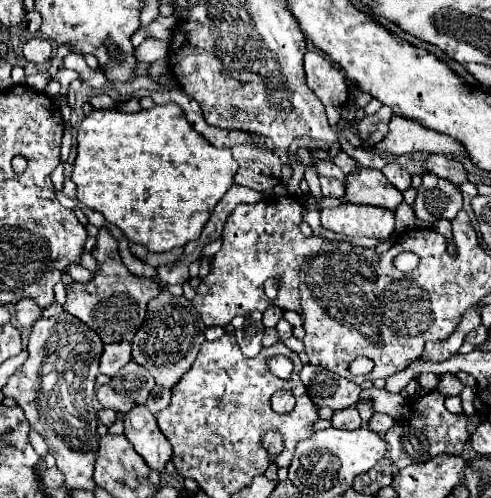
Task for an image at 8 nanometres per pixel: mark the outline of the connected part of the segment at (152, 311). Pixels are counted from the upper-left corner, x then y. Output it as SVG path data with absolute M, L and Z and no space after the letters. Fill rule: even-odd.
M162 287L162 293L148 303L146 321L132 339L132 359L152 373L156 385L170 389L190 371L202 341L204 323L194 305L184 297L170 295L168 289Z

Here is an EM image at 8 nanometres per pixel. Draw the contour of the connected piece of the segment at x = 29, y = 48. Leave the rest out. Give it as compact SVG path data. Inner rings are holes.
M34 37L30 39L26 45L24 45L24 57L28 63L34 63L34 65L42 65L46 61L50 61L50 55L52 55L52 45L46 41L46 39L40 39L40 37Z

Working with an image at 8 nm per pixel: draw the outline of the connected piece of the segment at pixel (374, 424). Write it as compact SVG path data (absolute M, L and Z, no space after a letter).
M374 413L372 419L370 419L370 423L368 423L368 427L370 427L372 431L376 431L376 433L386 433L394 423L396 423L396 421L394 421L390 415Z

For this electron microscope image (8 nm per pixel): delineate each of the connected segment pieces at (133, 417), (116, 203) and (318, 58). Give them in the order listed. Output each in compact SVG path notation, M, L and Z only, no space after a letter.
M146 405L132 407L124 417L124 427L124 435L144 457L148 467L164 471L166 463L172 461L172 449L168 439L158 429L156 417L146 409Z
M176 103L154 105L152 109L142 109L138 113L96 109L80 123L76 149L78 155L72 169L72 181L76 183L78 199L122 229L130 243L140 243L150 253L164 253L198 239L212 209L232 187L238 171L238 163L232 159L230 149L212 147L188 123L184 111Z
M308 51L304 55L304 71L308 87L318 95L324 105L342 107L348 103L348 89L344 77L328 57L316 51Z

